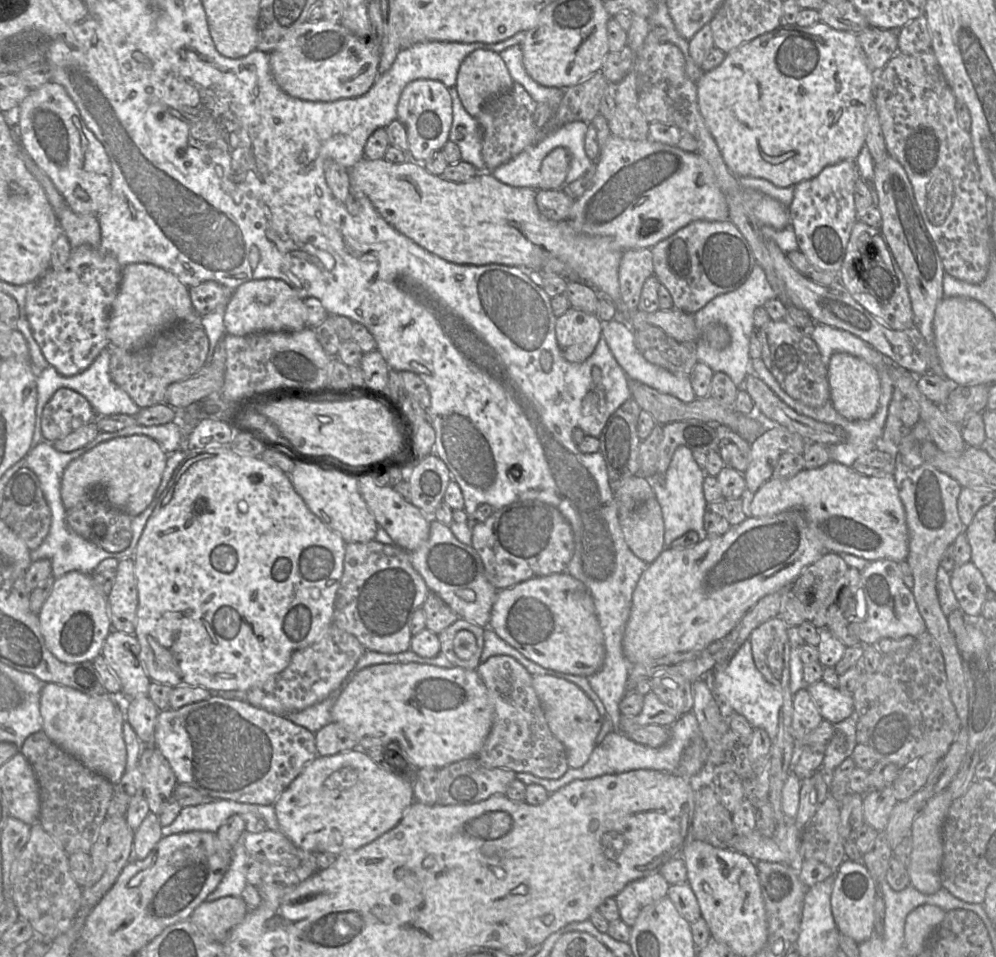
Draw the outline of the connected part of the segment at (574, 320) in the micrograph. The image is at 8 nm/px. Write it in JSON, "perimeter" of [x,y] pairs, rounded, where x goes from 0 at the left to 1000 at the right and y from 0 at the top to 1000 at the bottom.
{"perimeter":[[[572,321],[558,334],[558,353],[565,373],[576,379],[587,377],[604,351],[604,342],[598,328]]]}

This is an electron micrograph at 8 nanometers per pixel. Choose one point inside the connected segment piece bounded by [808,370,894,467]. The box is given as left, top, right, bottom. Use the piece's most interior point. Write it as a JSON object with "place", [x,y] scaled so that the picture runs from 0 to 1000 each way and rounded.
{"place":[866,456]}

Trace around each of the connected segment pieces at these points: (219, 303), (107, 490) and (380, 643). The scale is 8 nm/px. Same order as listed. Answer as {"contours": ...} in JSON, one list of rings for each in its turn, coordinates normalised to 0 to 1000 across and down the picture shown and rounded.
{"contours":[[[[206,294],[198,299],[190,300],[194,322],[202,330],[226,321],[233,305],[230,301],[215,294]]],[[[135,454],[103,461],[72,481],[61,502],[61,521],[66,533],[80,526],[90,514],[101,513],[115,531],[132,540],[143,536],[153,525],[162,505],[169,474],[155,459]]],[[[377,563],[348,567],[334,653],[357,666],[367,680],[404,682],[412,678],[415,641],[425,633],[430,621],[430,613],[412,586],[412,577]]]]}

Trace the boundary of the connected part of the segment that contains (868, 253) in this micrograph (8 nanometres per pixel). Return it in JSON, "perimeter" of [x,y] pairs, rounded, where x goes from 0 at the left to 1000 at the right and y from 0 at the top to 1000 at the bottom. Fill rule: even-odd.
{"perimeter":[[[859,231],[855,238],[843,281],[843,295],[864,320],[892,343],[909,345],[918,340],[911,297],[893,258],[886,260],[887,265],[881,265],[876,250],[881,249],[883,243],[884,239],[879,239],[864,231]],[[867,252],[873,252],[870,260],[866,256]],[[858,269],[865,273],[865,280],[862,285],[855,280]]]}

